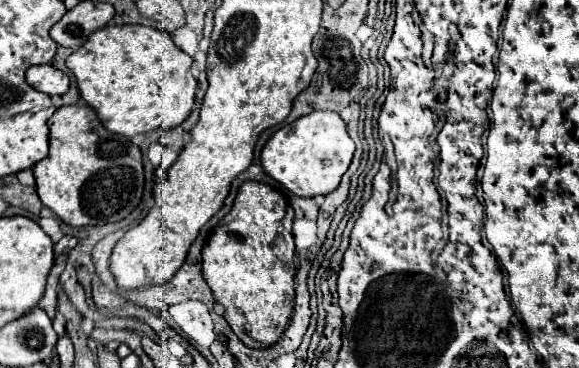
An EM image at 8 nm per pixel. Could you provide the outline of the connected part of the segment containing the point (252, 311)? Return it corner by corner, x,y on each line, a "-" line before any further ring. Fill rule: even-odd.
245,181
239,187
233,209
217,225
213,235
203,247
203,279
207,281
213,297
225,307
223,317
233,333
251,349
265,349
281,339
285,333
293,303
295,303
295,243
293,243
293,207
287,197
271,185
259,181

